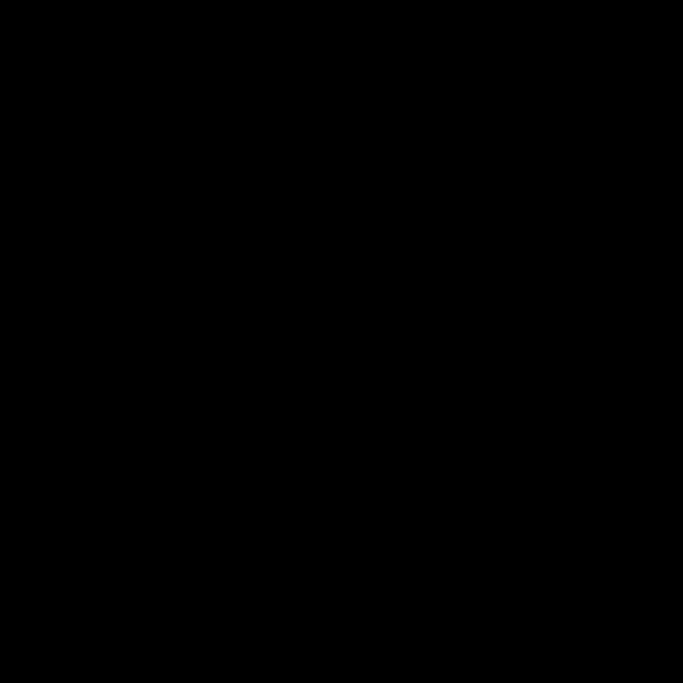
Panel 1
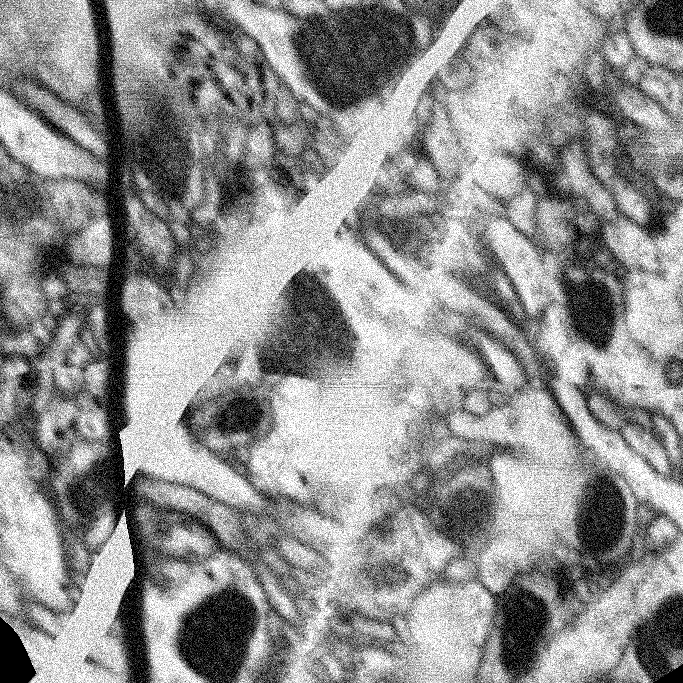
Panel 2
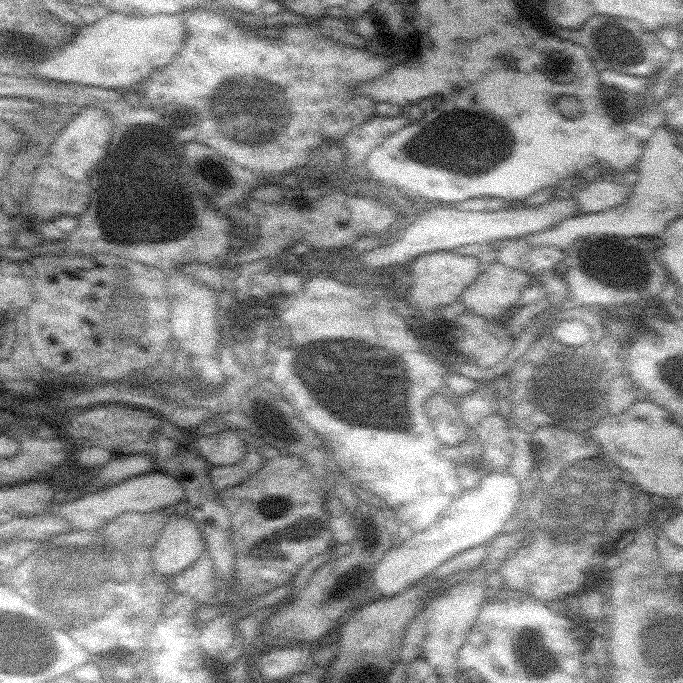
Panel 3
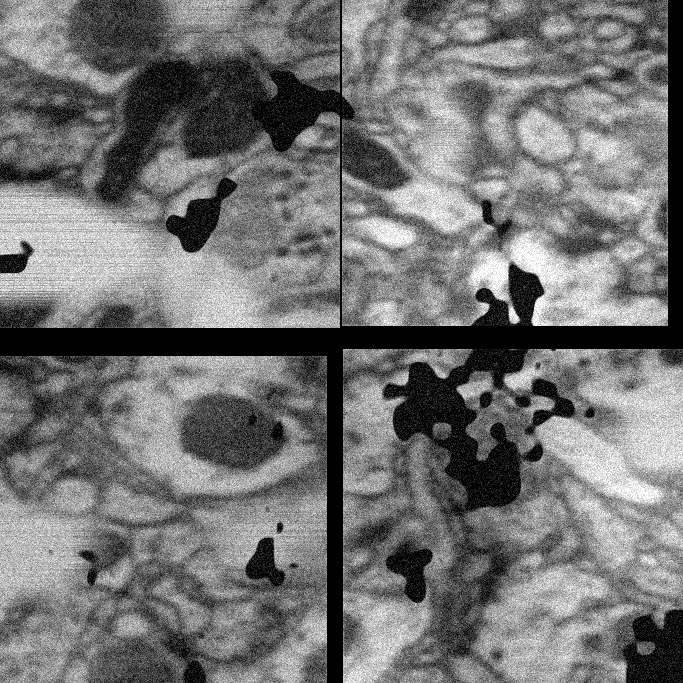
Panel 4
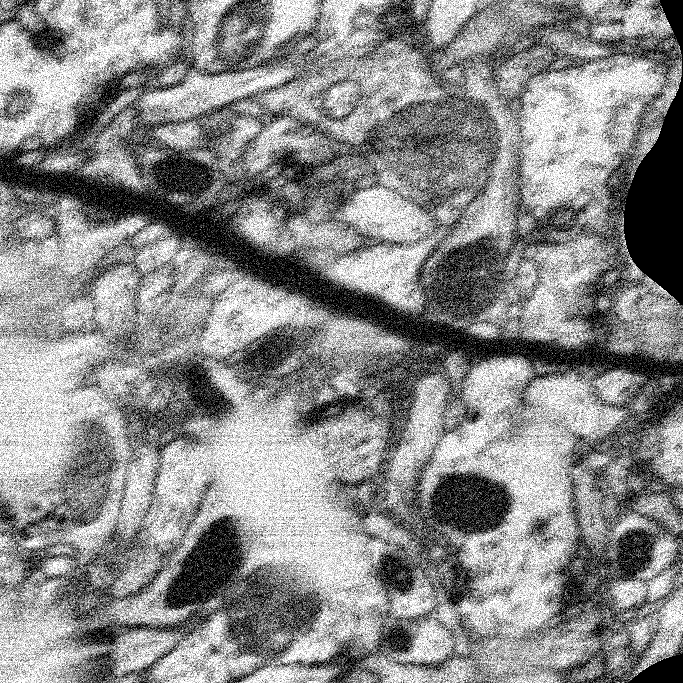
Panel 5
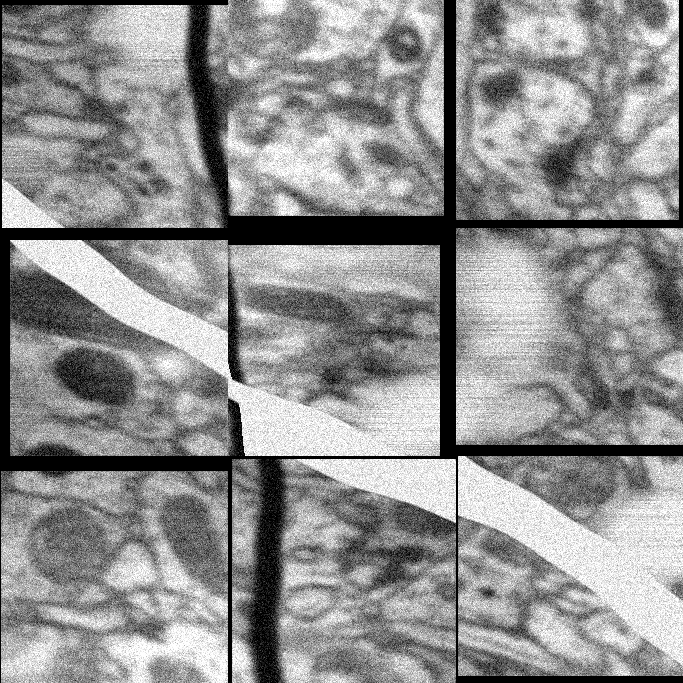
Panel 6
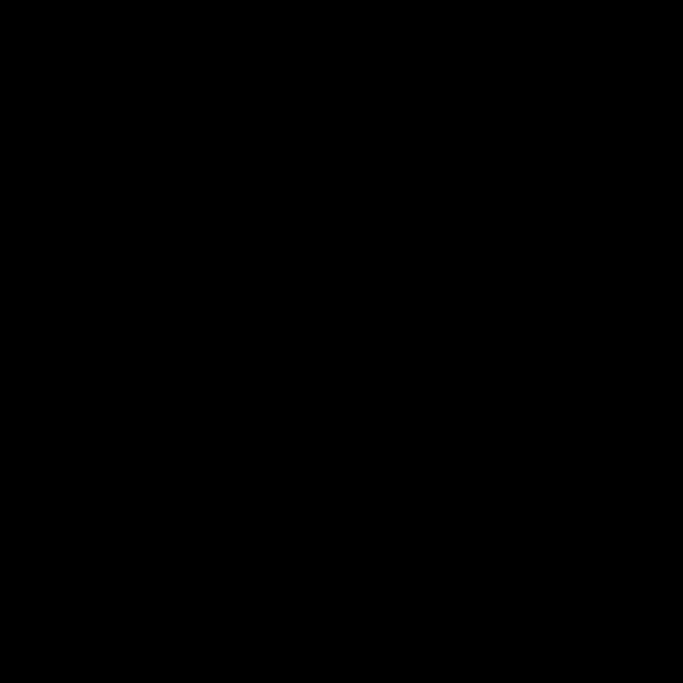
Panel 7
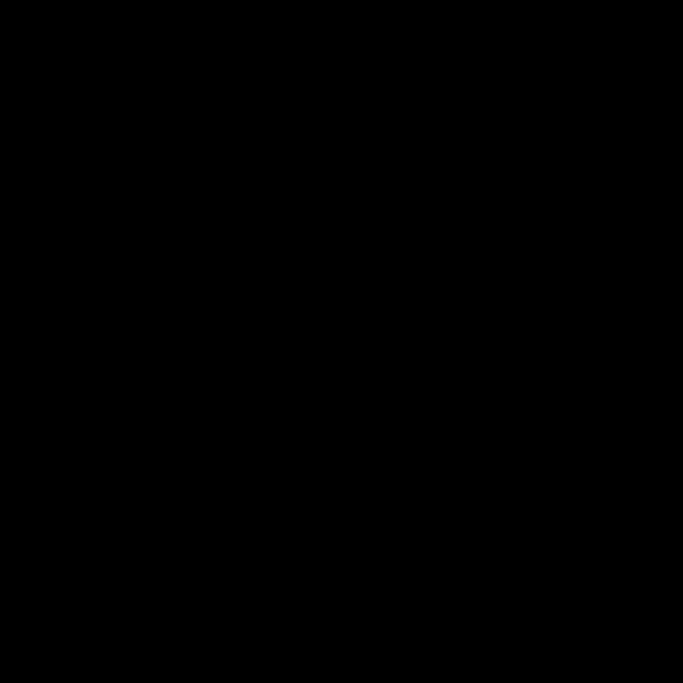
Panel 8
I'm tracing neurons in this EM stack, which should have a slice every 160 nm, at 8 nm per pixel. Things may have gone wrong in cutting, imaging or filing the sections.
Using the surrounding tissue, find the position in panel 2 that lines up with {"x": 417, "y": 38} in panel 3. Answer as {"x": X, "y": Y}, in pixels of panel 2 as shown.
{"x": 663, "y": 221}

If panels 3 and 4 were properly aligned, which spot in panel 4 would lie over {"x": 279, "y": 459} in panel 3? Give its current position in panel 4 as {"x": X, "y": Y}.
{"x": 426, "y": 34}

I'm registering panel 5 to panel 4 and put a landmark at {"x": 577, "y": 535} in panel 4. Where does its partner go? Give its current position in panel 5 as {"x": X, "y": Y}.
{"x": 324, "y": 110}

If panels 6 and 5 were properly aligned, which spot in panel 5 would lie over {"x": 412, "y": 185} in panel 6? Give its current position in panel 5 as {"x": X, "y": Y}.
{"x": 389, "y": 417}

